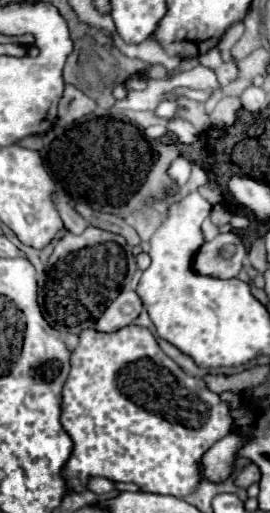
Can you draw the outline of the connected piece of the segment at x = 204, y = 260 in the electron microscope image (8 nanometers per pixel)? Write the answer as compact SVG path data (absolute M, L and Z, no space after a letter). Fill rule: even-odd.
M227 232L227 234L219 234L217 238L213 238L211 242L205 242L197 256L195 256L195 270L203 276L215 276L215 278L235 278L239 274L239 270L243 268L243 260L245 260L245 246L243 240L237 232ZM225 244L235 244L237 246L237 254L233 254L229 260L219 256L219 250Z

